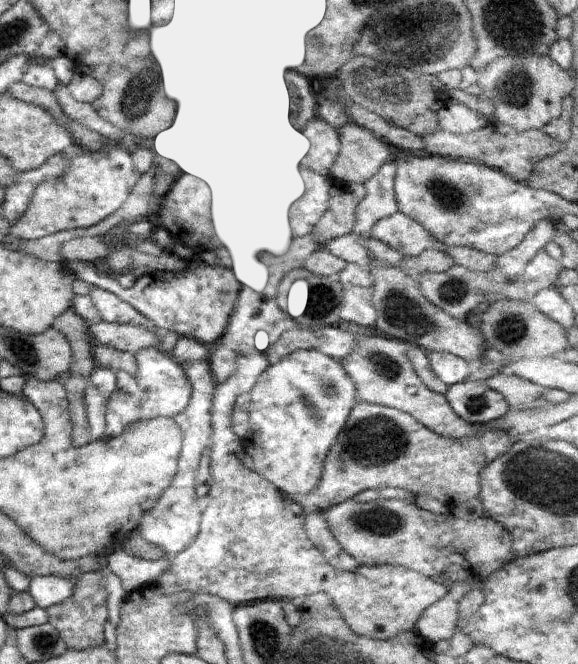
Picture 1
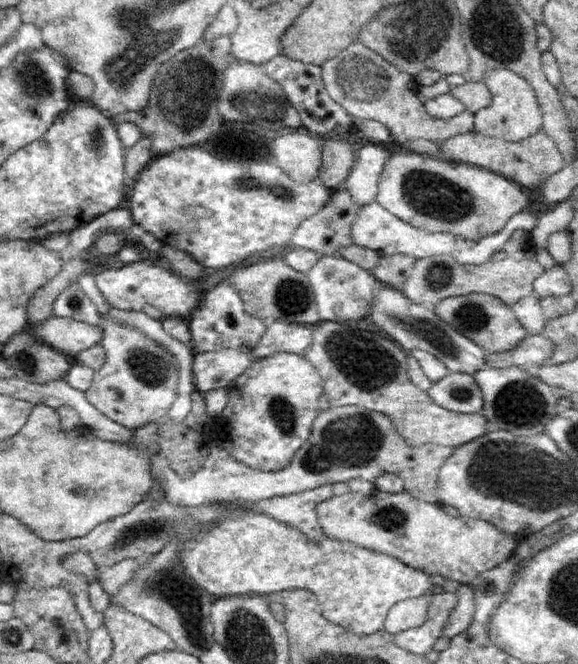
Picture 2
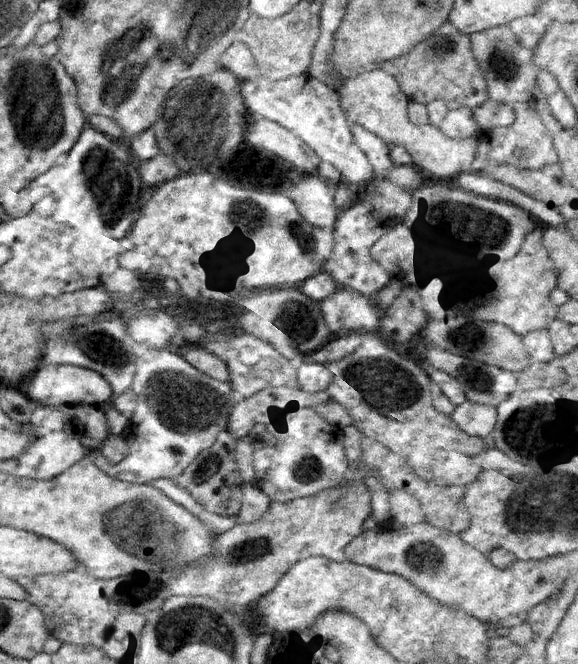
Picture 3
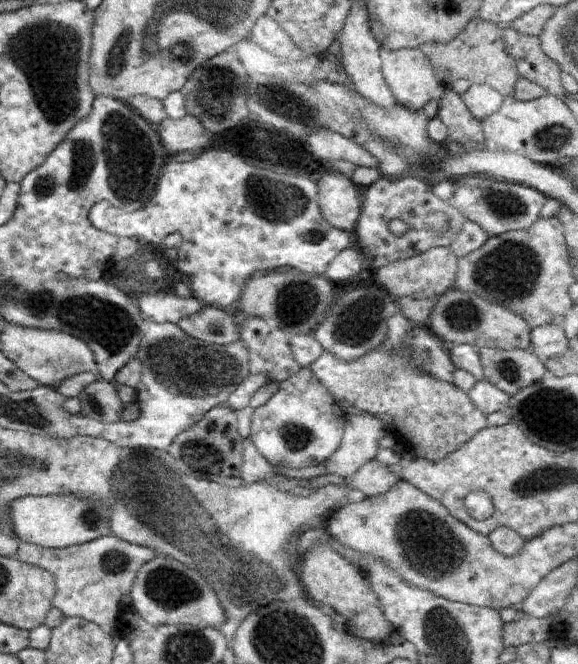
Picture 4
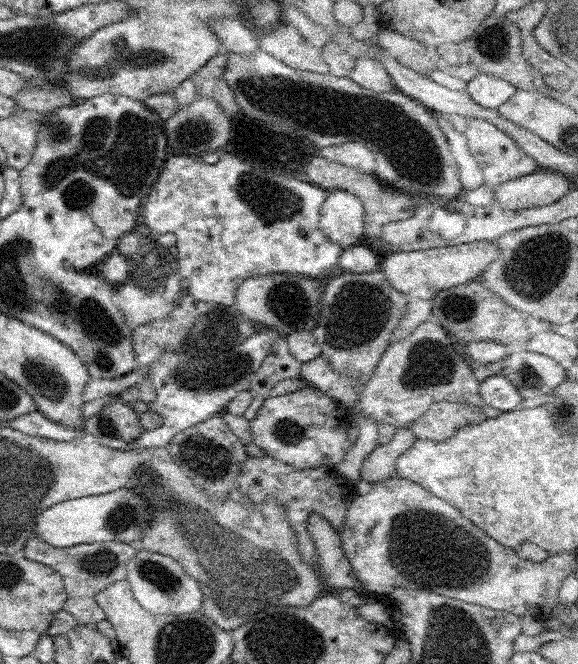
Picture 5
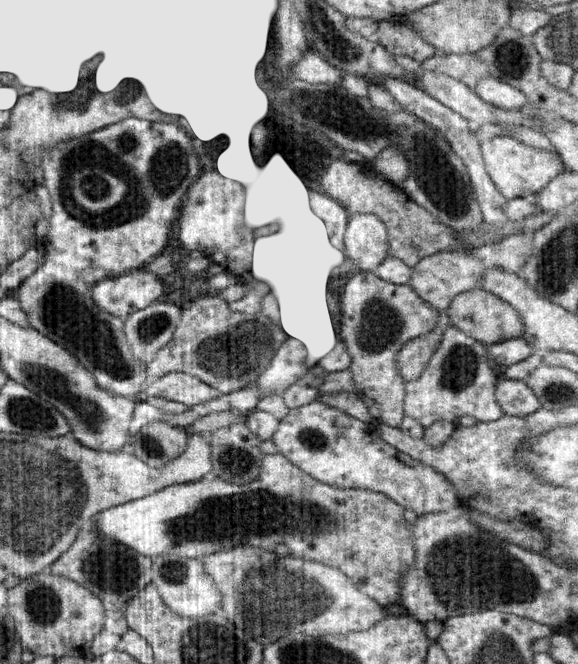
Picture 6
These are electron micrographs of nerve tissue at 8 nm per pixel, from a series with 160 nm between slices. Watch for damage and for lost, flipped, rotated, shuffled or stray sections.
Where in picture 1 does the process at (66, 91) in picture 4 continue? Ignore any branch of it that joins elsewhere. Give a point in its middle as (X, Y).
(26, 134)

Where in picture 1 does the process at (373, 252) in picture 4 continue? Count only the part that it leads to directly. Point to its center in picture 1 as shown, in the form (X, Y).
(257, 323)

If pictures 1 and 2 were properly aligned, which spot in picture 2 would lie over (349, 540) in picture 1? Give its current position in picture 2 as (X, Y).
(322, 534)

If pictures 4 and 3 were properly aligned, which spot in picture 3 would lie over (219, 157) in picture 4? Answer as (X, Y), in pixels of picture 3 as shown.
(203, 181)

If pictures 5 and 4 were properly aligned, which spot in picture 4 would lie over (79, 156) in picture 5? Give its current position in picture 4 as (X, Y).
(83, 163)

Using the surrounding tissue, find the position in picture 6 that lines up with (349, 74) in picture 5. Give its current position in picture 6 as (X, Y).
(355, 83)

